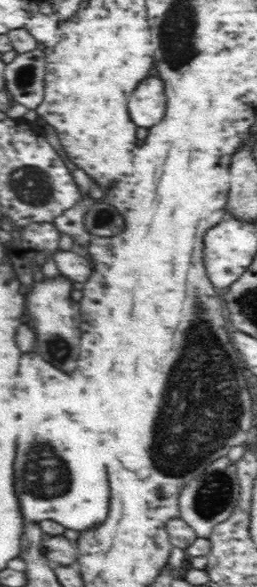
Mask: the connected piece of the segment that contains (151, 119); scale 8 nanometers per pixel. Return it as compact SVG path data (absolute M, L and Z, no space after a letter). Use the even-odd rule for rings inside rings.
M152 72L141 81L129 99L131 119L141 127L151 127L164 118L166 109L165 82Z

